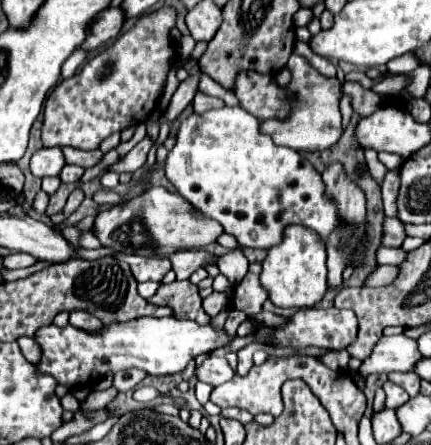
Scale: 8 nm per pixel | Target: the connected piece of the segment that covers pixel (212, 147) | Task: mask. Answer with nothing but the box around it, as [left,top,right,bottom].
[165,106,367,266]

